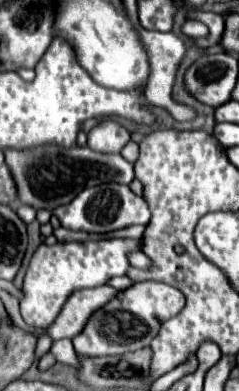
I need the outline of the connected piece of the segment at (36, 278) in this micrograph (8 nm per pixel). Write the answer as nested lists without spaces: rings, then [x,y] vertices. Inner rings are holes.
[[[102,239],[102,241],[84,241],[84,243],[70,241],[70,243],[54,243],[54,245],[42,243],[30,259],[30,271],[26,273],[22,285],[24,297],[20,301],[20,313],[24,321],[32,327],[50,327],[74,291],[100,287],[106,285],[112,277],[126,275],[126,271],[130,269],[128,253],[132,251],[142,251],[140,239]],[[40,269],[52,273],[50,285],[48,285],[48,277],[44,277],[46,273]]]

